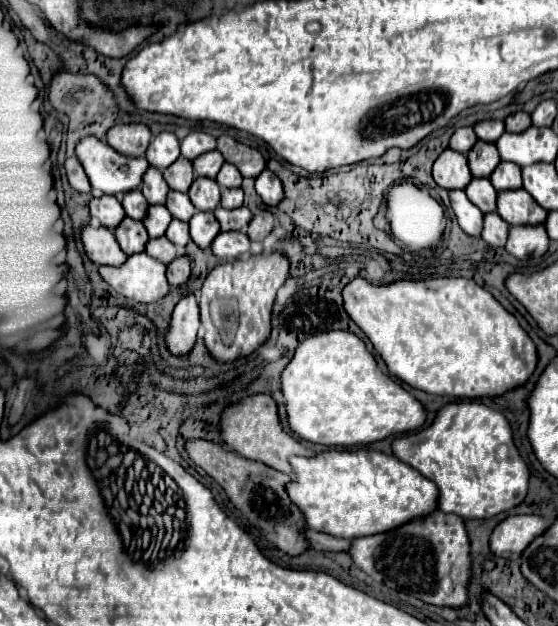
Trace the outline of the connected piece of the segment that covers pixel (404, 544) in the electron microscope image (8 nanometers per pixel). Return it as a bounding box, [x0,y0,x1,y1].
[348,509,470,607]

